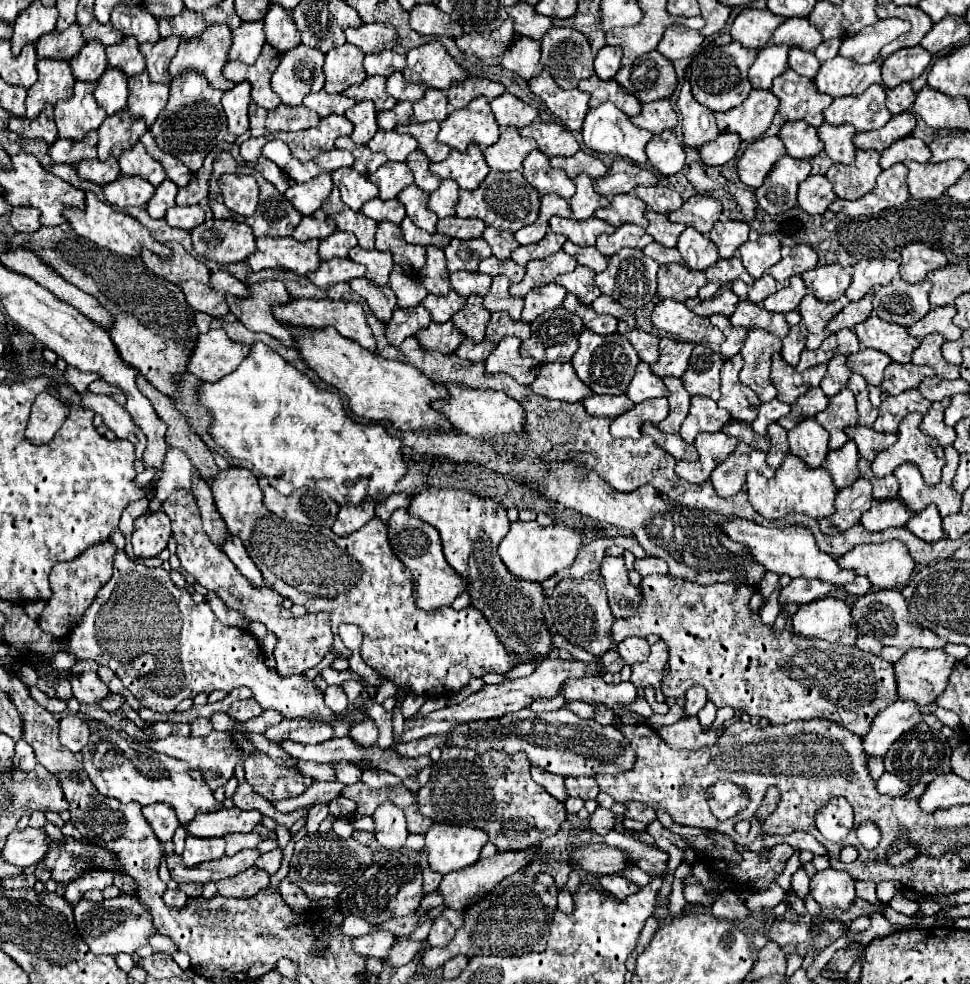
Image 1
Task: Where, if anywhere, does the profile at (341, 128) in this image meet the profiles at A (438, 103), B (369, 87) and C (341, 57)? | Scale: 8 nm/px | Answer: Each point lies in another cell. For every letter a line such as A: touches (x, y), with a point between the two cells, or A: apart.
A: apart
B: apart
C: apart

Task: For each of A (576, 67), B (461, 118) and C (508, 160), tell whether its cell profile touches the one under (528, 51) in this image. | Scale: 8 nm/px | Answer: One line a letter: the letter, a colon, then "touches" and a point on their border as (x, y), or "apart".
A: touches (540, 54)
B: apart
C: apart

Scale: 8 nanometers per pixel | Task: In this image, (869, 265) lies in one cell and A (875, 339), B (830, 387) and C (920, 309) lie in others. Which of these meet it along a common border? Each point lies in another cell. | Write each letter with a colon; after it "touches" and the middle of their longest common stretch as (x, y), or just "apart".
A: apart
B: apart
C: touches (884, 284)

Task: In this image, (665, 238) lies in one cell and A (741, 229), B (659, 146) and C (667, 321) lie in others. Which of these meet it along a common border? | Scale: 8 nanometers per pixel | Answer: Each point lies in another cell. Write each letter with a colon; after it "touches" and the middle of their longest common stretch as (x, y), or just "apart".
A: apart
B: apart
C: apart

